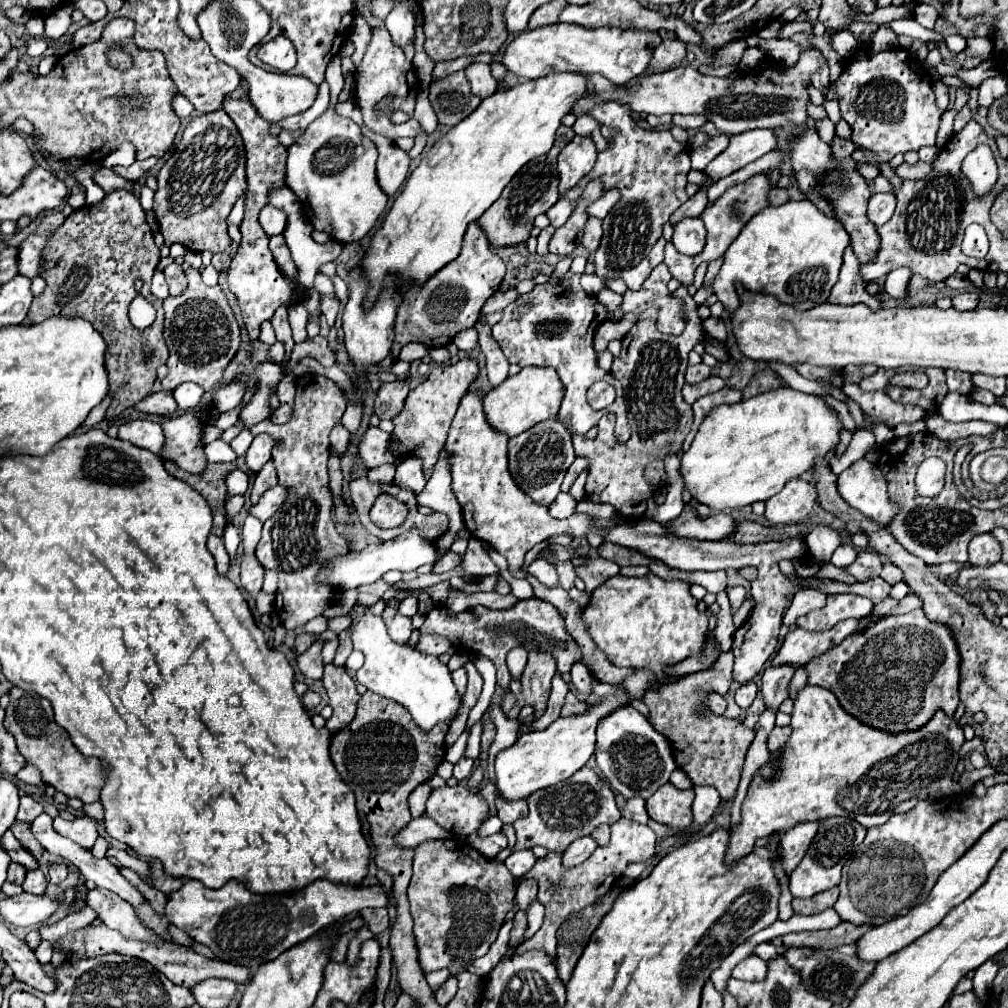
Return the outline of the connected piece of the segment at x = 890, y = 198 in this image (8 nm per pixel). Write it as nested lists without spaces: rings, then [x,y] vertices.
[[[874,193],[868,203],[868,219],[880,227],[894,215],[896,195],[894,193]]]

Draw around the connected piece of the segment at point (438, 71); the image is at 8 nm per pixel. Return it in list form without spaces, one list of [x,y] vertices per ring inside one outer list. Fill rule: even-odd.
[[[460,57],[456,61],[444,61],[444,63],[436,63],[434,67],[434,79],[440,79],[440,77],[448,77],[464,67],[468,67],[472,63],[472,57]]]

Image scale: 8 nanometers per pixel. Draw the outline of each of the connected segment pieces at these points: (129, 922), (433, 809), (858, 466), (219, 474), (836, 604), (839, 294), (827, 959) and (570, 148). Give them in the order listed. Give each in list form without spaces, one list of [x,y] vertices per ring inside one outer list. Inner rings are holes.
[[[102,887],[90,889],[86,895],[86,905],[96,911],[98,919],[104,925],[120,931],[128,939],[140,939],[140,941],[148,941],[148,943],[164,943],[150,929],[140,925],[132,905],[124,903],[124,899],[120,899],[116,893],[112,893],[108,889],[102,889]]]
[[[462,783],[456,787],[444,785],[434,789],[426,809],[428,817],[432,817],[446,831],[454,831],[454,835],[462,839],[478,831],[480,825],[488,819],[488,813],[488,803]]]
[[[866,459],[856,461],[838,475],[838,493],[848,505],[864,513],[864,517],[882,525],[882,529],[900,513],[900,507],[890,501],[884,473]]]
[[[166,461],[164,467],[170,475],[186,481],[194,491],[198,491],[208,501],[214,515],[212,533],[222,537],[226,527],[226,511],[224,511],[226,475],[236,469],[236,463],[208,463],[202,475],[190,475],[186,471],[180,471],[178,465],[174,465],[172,461]]]
[[[854,593],[828,595],[826,605],[818,611],[802,615],[796,619],[796,625],[806,631],[824,631],[832,629],[834,623],[844,619],[862,619],[872,613],[872,601]]]
[[[848,247],[846,253],[844,253],[840,281],[832,287],[832,293],[828,297],[828,303],[836,303],[836,305],[856,305],[856,303],[864,303],[872,311],[876,311],[882,305],[880,305],[880,301],[874,295],[868,295],[866,293],[864,283],[860,281],[858,269],[860,269],[858,259],[856,259],[852,247]]]
[[[844,945],[844,947],[836,947],[830,951],[824,949],[806,949],[806,947],[798,947],[798,949],[788,949],[784,951],[786,961],[800,971],[804,985],[820,997],[830,999],[832,1003],[842,1003],[844,999],[852,999],[856,993],[856,987],[860,983],[864,983],[870,973],[874,971],[874,963],[866,963],[860,961],[856,957],[856,947],[854,945]]]
[[[574,137],[572,143],[568,143],[560,155],[558,155],[558,173],[560,173],[560,197],[574,189],[578,181],[590,173],[594,161],[596,161],[596,147],[590,137]]]

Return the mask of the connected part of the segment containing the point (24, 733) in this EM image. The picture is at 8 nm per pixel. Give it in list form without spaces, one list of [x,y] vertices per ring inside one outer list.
[[[20,687],[10,689],[10,703],[6,707],[4,727],[8,733],[16,737],[16,745],[22,757],[40,769],[42,781],[66,797],[76,797],[82,803],[94,803],[100,799],[100,787],[104,785],[104,777],[100,771],[100,761],[96,757],[84,757],[68,733],[56,725],[54,711],[48,699],[40,697],[34,691],[24,691]]]

